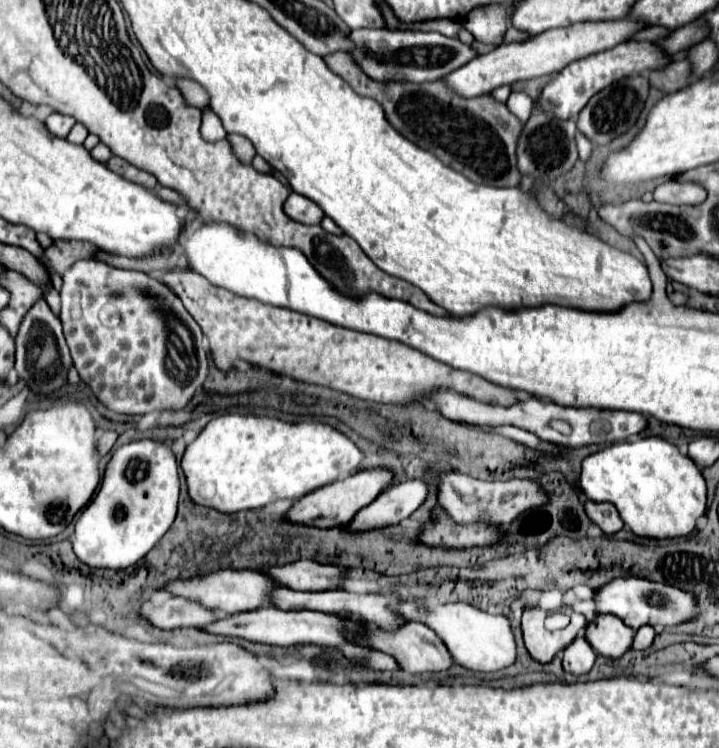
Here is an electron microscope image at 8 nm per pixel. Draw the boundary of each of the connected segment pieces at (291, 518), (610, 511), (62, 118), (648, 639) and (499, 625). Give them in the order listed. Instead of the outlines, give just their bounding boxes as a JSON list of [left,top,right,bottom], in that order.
[[285,469,393,529],[585,501,623,535],[45,113,75,137],[631,625,655,649],[393,599,515,671]]

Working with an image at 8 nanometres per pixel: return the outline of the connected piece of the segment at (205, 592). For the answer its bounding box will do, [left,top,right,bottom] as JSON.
[165,569,277,615]

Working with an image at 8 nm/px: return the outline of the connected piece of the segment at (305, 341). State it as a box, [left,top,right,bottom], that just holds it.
[161,265,519,405]

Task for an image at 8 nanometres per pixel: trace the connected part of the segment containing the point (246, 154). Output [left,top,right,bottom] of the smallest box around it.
[227,135,255,163]

